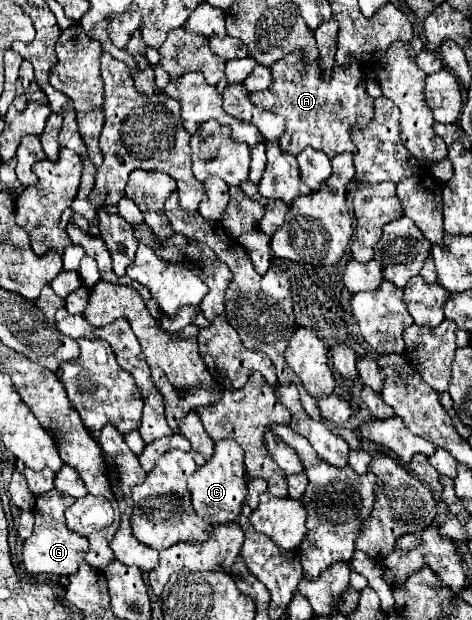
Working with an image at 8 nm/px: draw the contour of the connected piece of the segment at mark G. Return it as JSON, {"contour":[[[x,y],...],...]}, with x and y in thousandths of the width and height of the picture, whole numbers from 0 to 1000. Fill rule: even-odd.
{"contour":[[[110,789],[106,795],[93,795],[76,802],[76,847],[68,866],[51,873],[47,889],[47,911],[59,924],[110,924],[110,927],[153,927],[165,921],[165,911],[178,905],[178,895],[186,892],[186,869],[169,866],[165,860],[153,860],[140,850],[136,824],[159,810],[159,803],[127,795],[123,789]]]}

